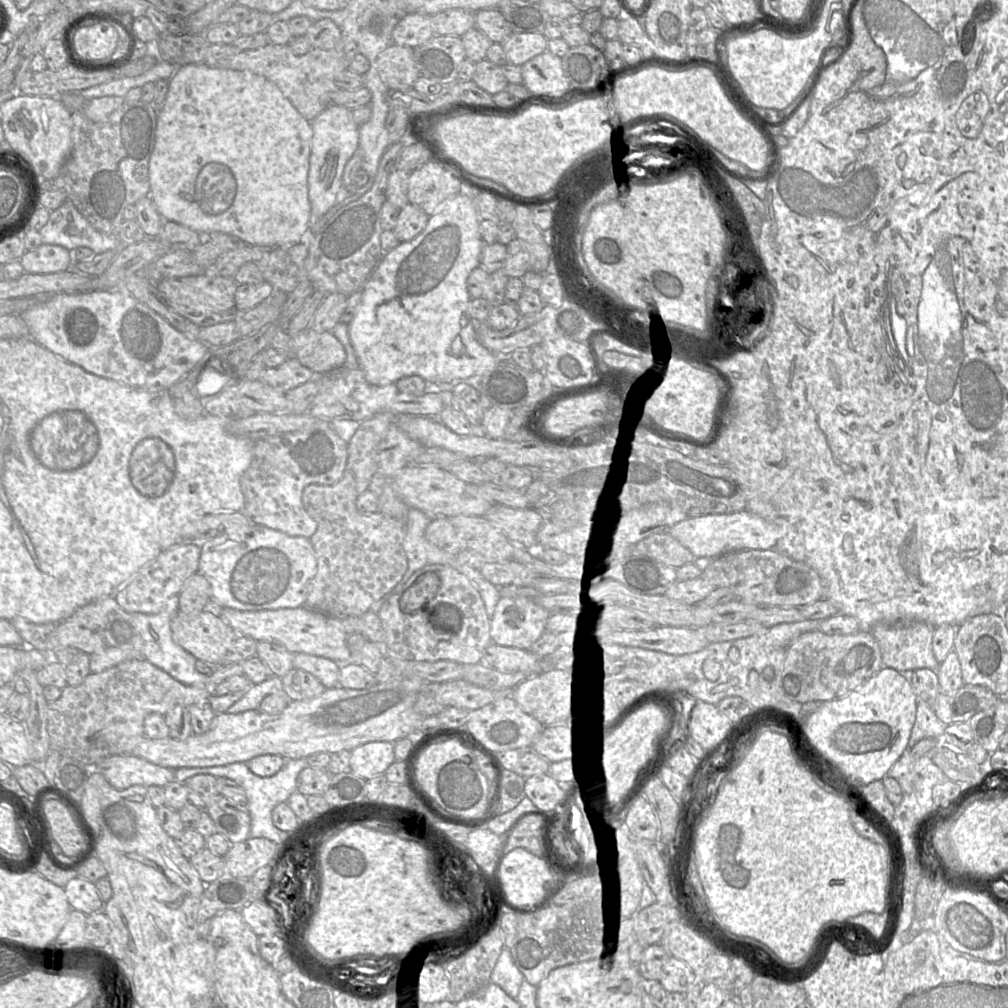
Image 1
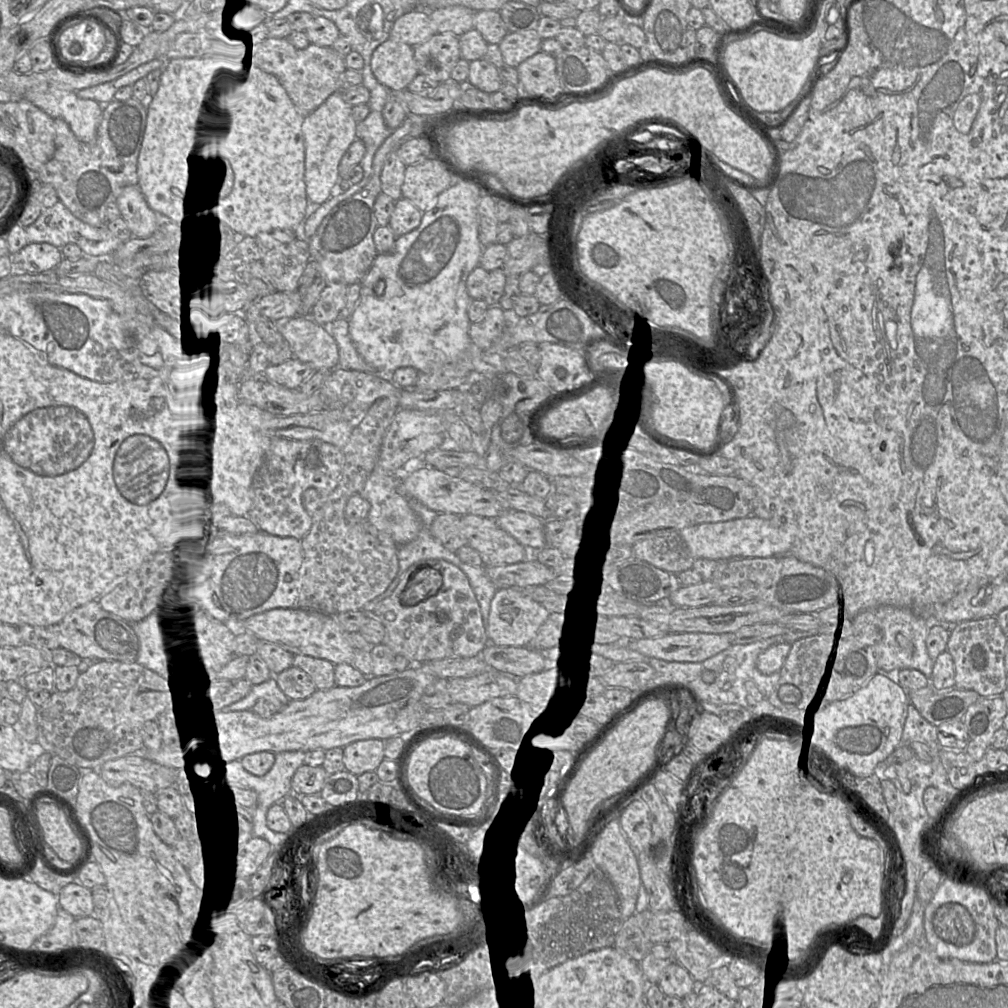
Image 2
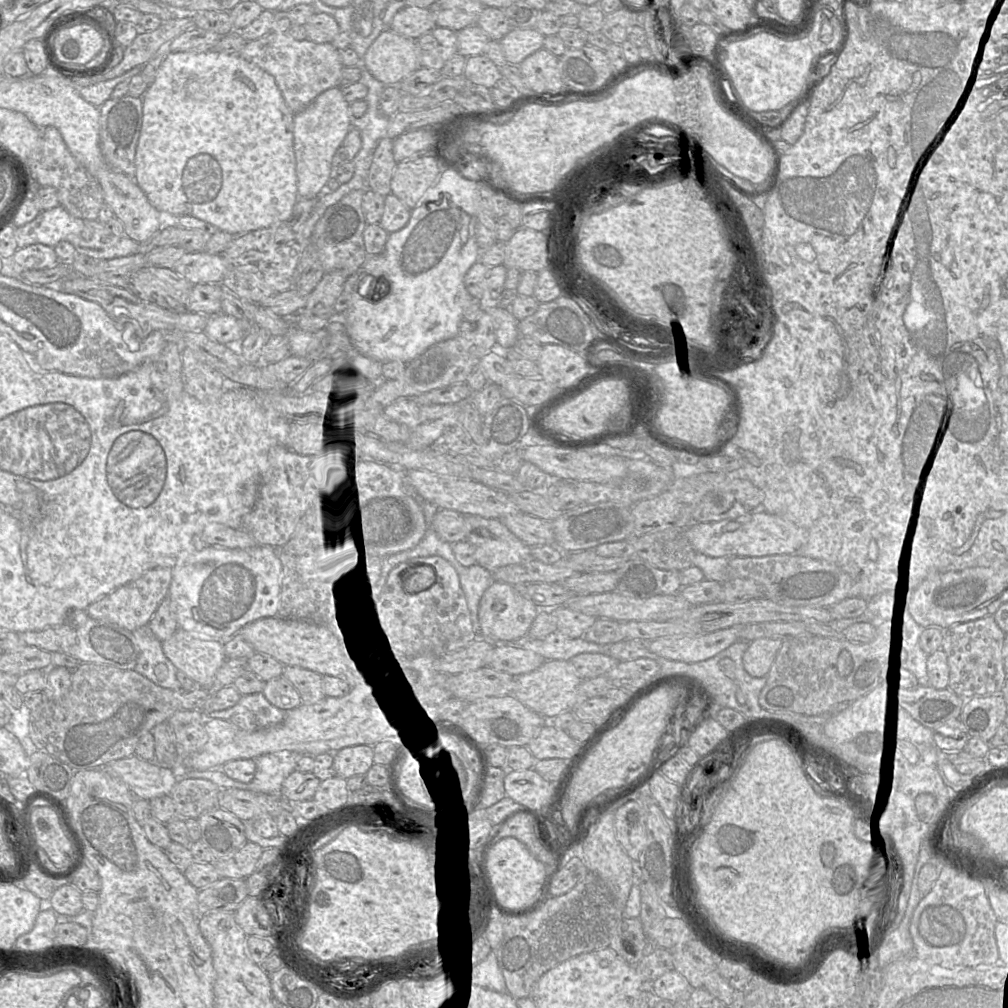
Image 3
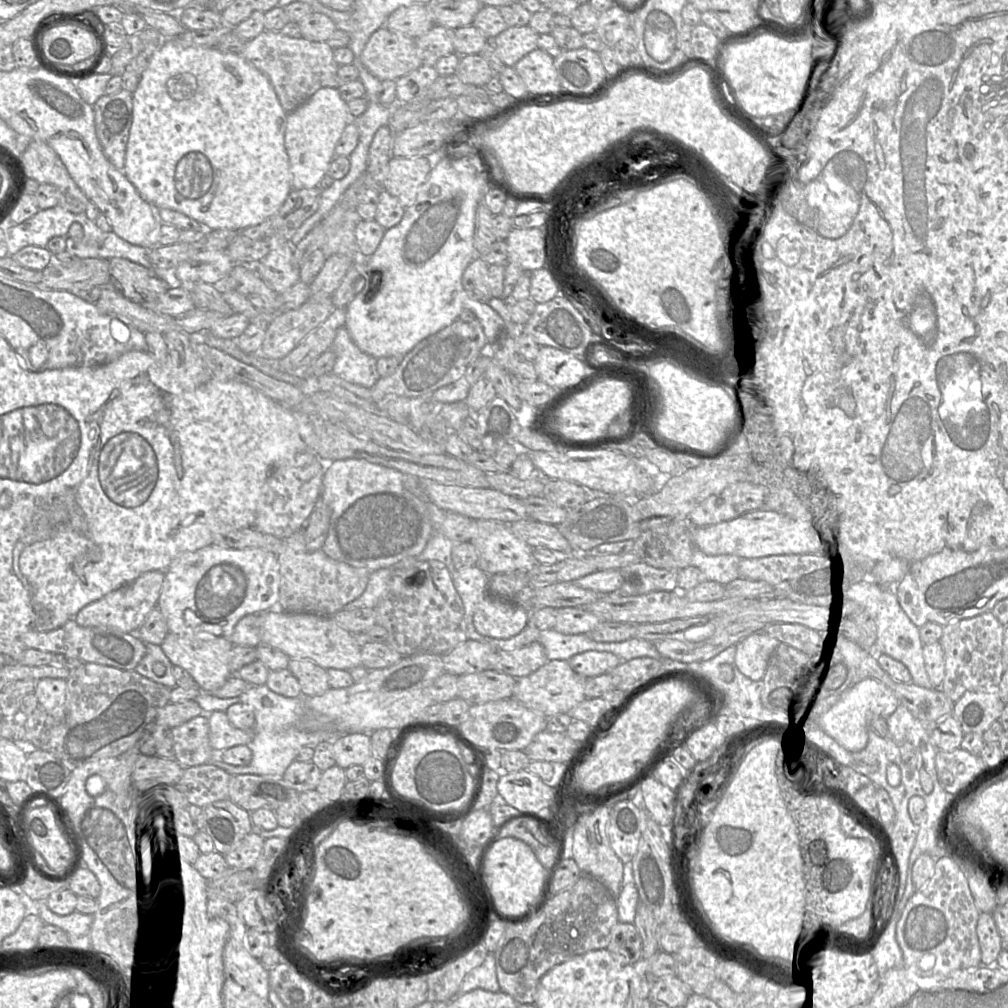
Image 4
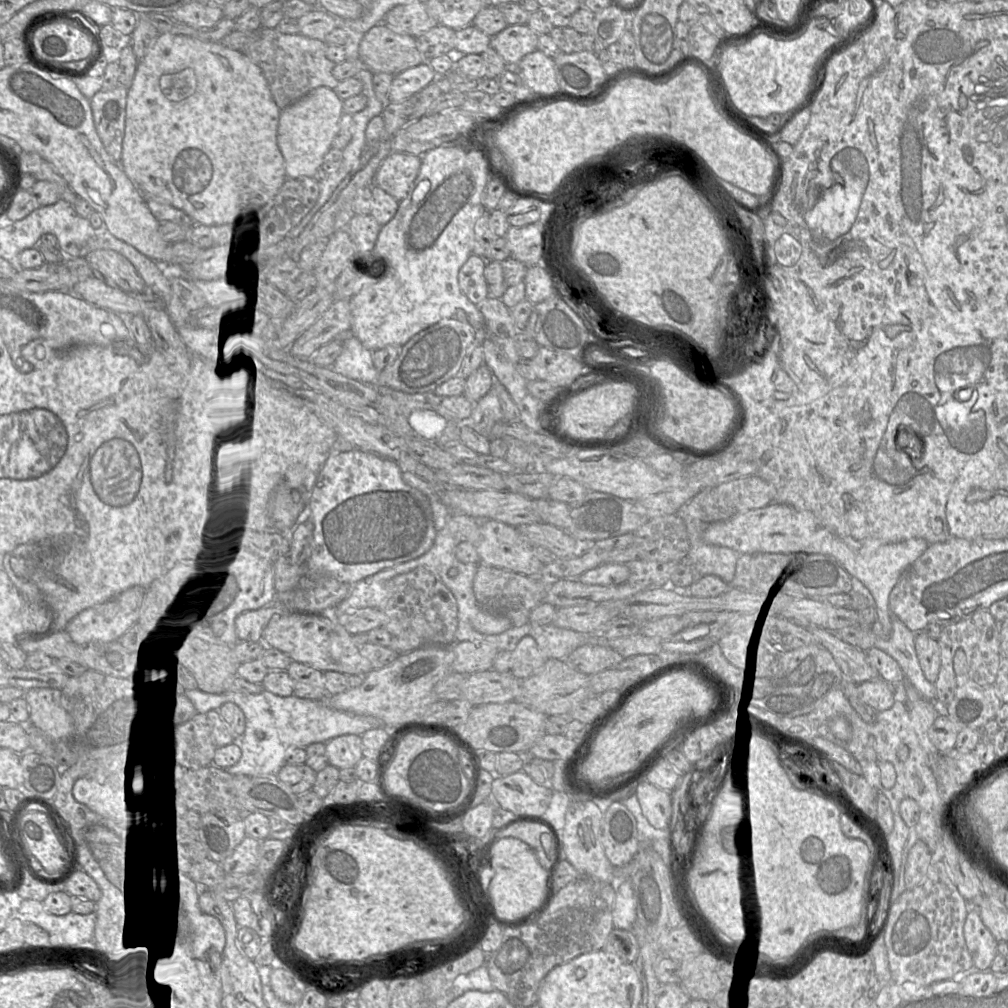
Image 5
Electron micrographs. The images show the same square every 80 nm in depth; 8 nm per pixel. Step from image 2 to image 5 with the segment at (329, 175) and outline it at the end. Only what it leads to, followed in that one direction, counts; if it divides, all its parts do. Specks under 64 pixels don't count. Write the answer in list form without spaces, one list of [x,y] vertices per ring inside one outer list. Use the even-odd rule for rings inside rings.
[[[328,87],[314,89],[281,111],[277,144],[284,158],[288,178],[295,179],[315,175],[321,167],[325,154],[332,147],[332,141],[338,133],[343,113],[343,101],[333,89]]]

